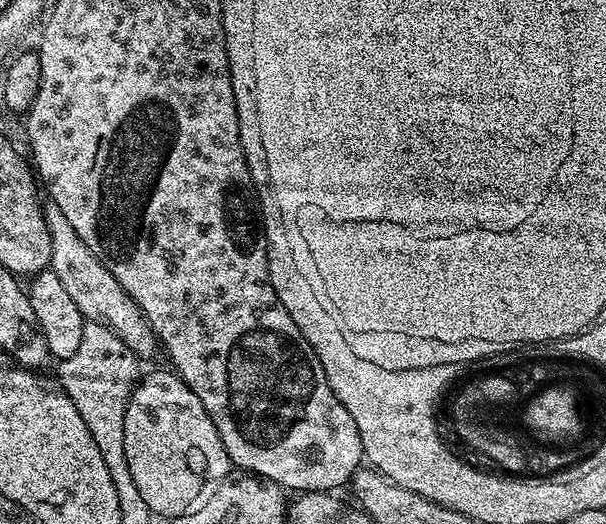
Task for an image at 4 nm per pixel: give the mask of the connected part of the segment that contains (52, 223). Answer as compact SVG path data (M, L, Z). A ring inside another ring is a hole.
M49 201L44 204L43 210L47 233L51 233L51 257L47 260L48 266L55 273L55 277L59 277L63 289L67 289L71 301L79 305L79 313L88 322L111 329L111 333L115 333L115 337L119 337L119 341L123 341L127 349L135 352L138 360L145 361L153 354L158 354L157 334L151 329L139 305L135 305L133 298L125 292L123 285L119 285L119 281L111 277L111 269L107 269L107 265L103 265L103 261L99 261L99 257L95 257L95 253L91 253L87 245L83 245L83 237L75 233L71 221L67 221L67 216L63 209L59 209L59 205Z

